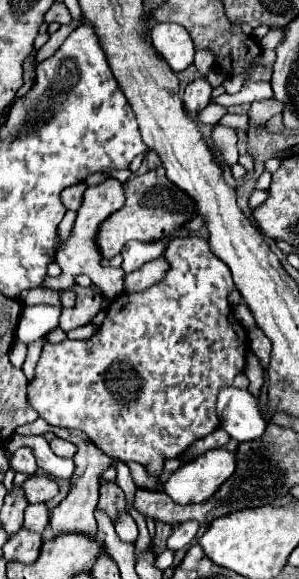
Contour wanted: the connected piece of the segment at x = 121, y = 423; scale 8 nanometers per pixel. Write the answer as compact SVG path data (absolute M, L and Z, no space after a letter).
M195 235L171 239L167 249L165 249L165 259L171 263L171 269L167 271L163 281L151 285L145 291L121 293L123 297L115 297L111 301L109 309L107 309L105 321L97 327L93 337L83 339L83 341L65 339L61 343L49 343L47 341L43 345L43 351L41 351L41 357L39 357L37 369L35 369L35 379L29 383L29 403L41 415L41 419L45 419L53 427L67 427L67 429L83 431L105 455L109 455L109 457L117 455L113 459L119 459L119 461L137 461L153 477L161 477L163 475L165 459L175 459L175 457L183 455L197 439L203 439L205 435L213 433L219 427L219 417L215 413L217 393L223 387L232 386L235 376L243 373L245 367L247 367L247 361L245 361L245 355L247 355L247 331L235 319L235 315L231 311L231 305L227 301L227 295L235 289L229 267L211 253L209 243L205 239L195 237Z

